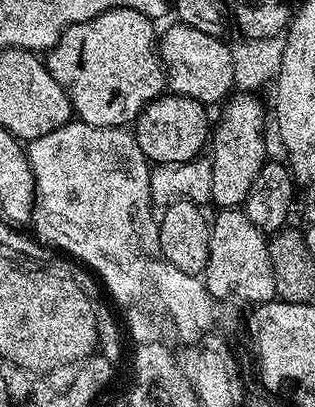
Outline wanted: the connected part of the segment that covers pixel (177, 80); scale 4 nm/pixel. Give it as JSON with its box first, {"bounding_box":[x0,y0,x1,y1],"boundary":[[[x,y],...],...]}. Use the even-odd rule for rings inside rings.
{"bounding_box":[159,23,234,107],"boundary":[[[173,23],[166,33],[159,37],[161,64],[165,66],[167,85],[180,97],[190,97],[206,107],[224,102],[234,92],[231,49],[221,37],[212,37],[204,31],[195,31],[195,27],[187,27]]]}

